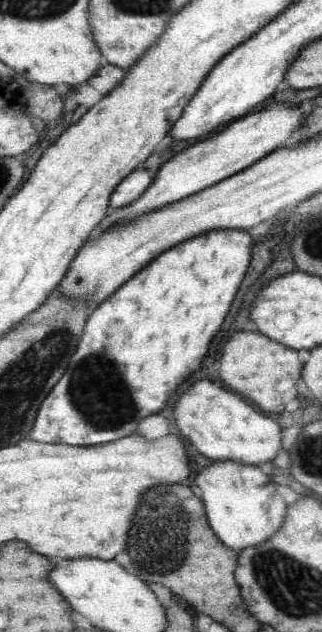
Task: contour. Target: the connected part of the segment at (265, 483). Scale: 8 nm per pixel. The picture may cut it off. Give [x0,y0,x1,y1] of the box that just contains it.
[197,461,289,551]

